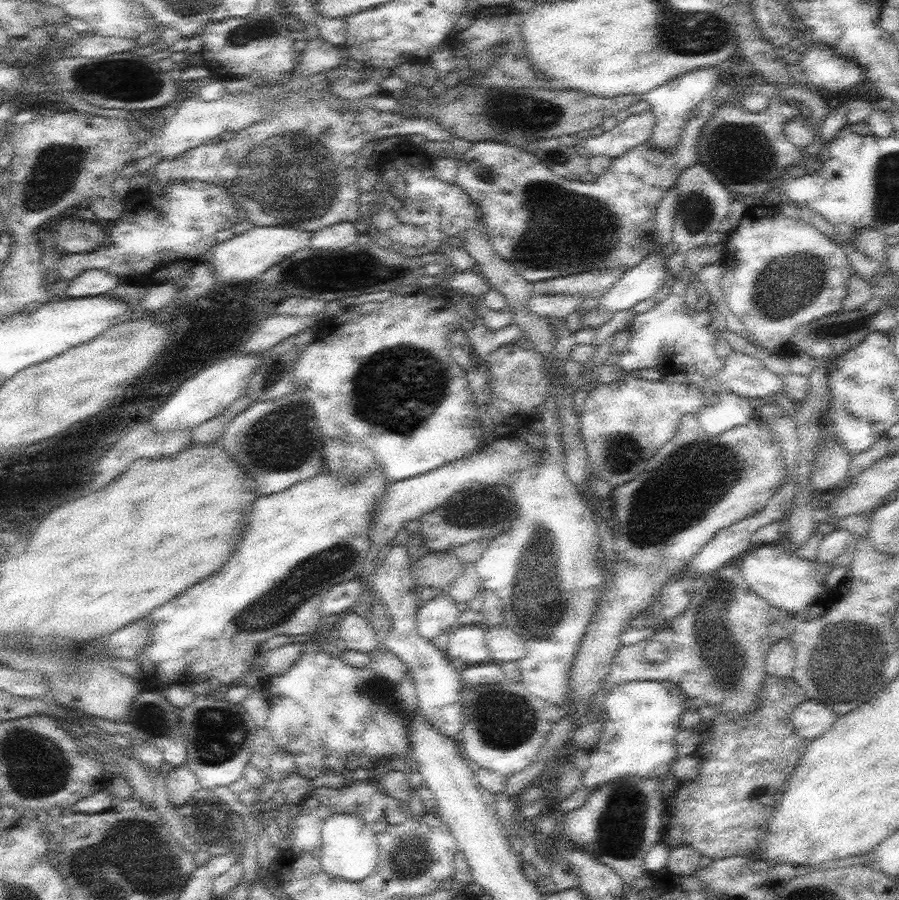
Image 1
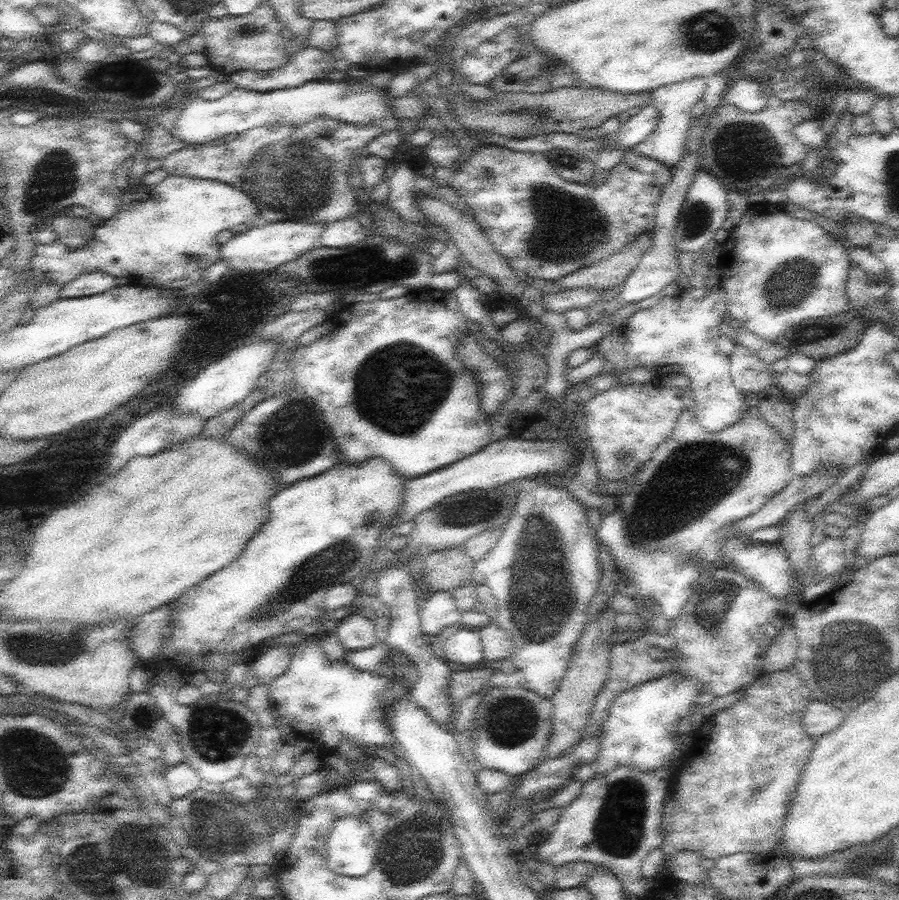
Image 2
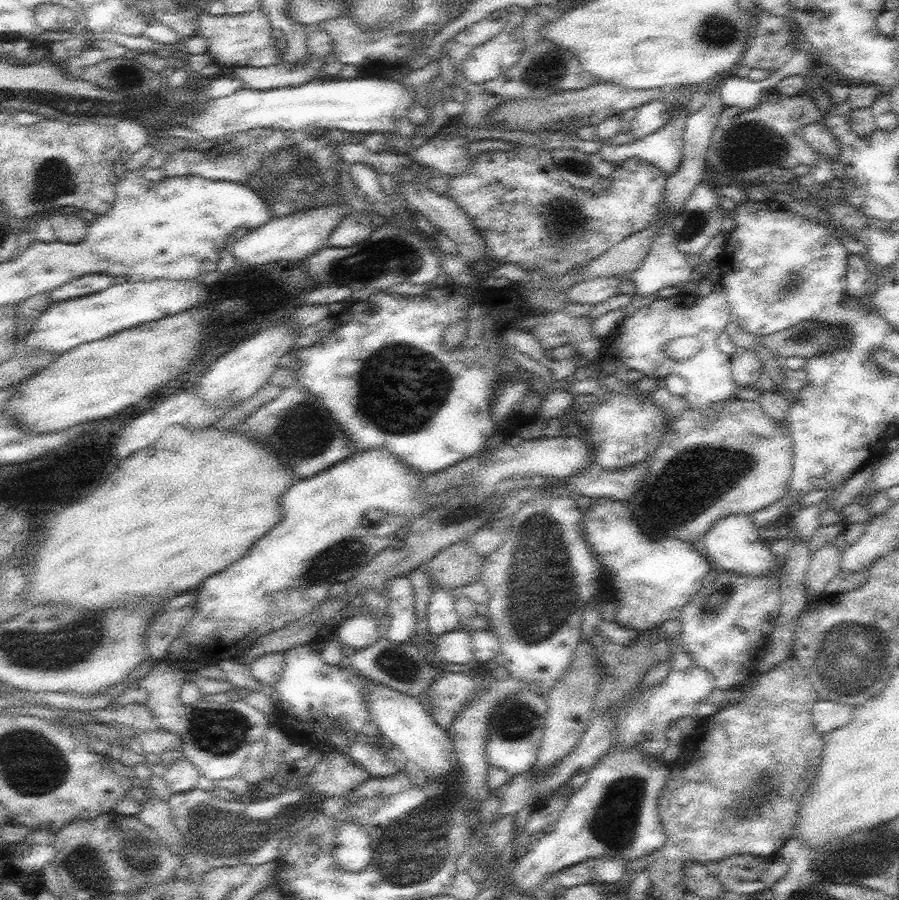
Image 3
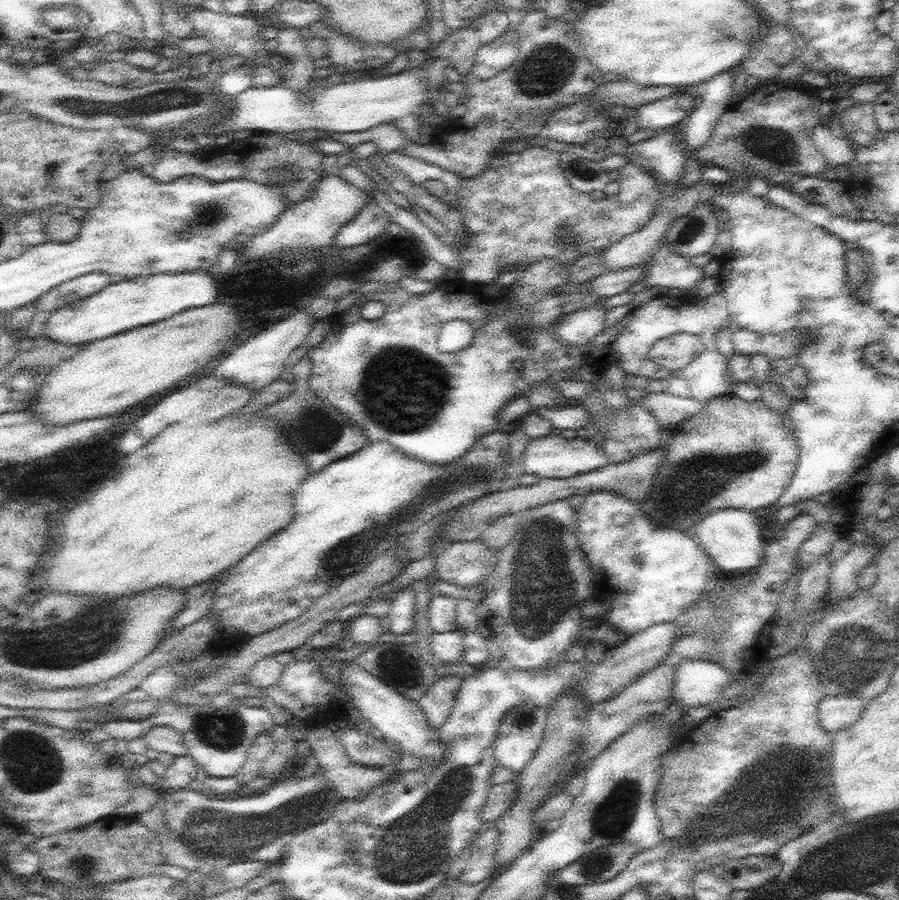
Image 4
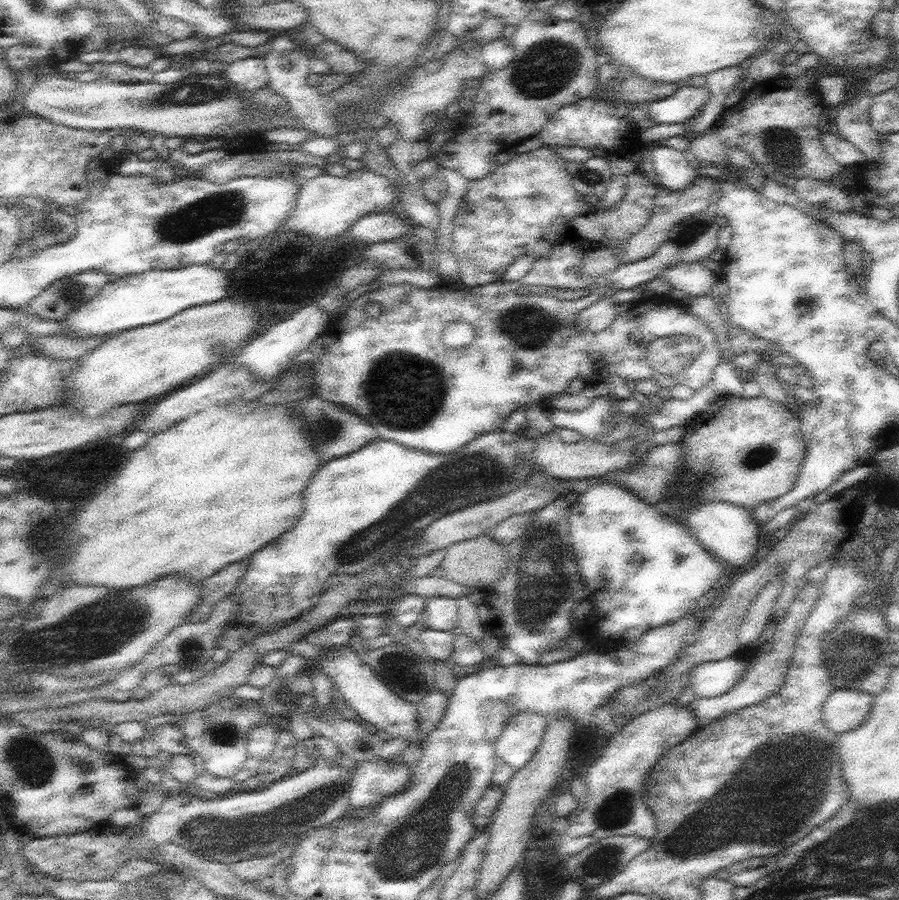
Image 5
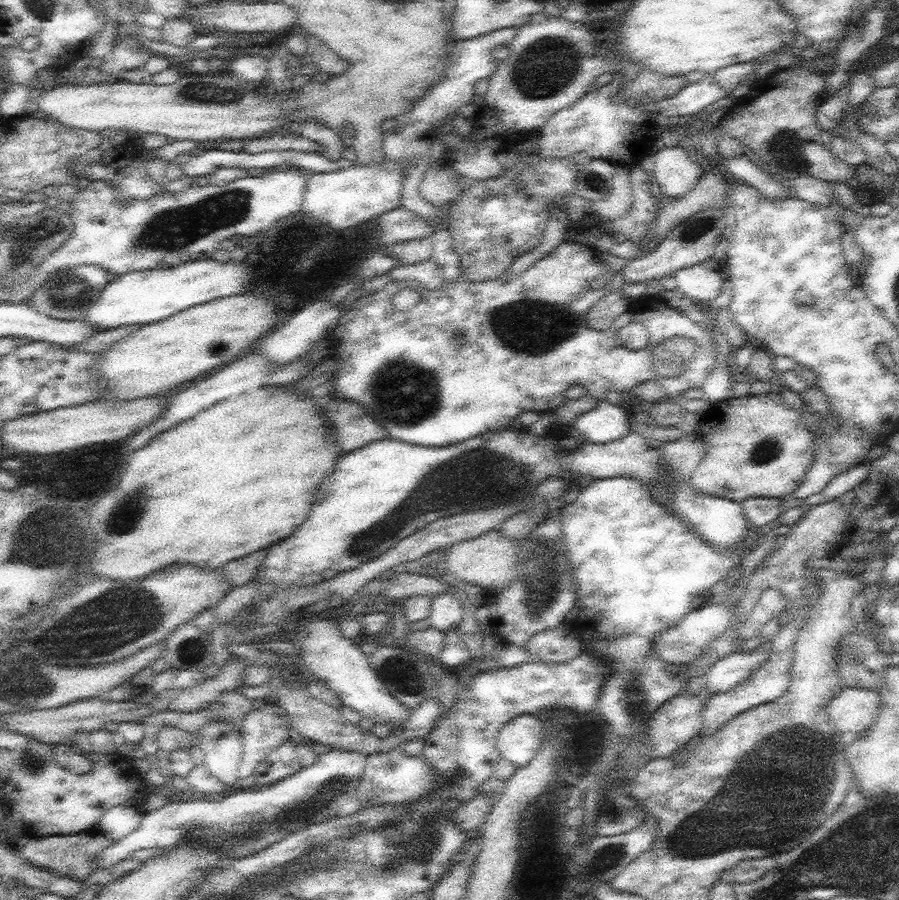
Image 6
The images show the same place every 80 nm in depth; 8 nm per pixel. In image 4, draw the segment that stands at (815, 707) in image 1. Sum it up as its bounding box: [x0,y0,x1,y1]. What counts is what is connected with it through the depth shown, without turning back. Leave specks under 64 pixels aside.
[818,695,866,733]

